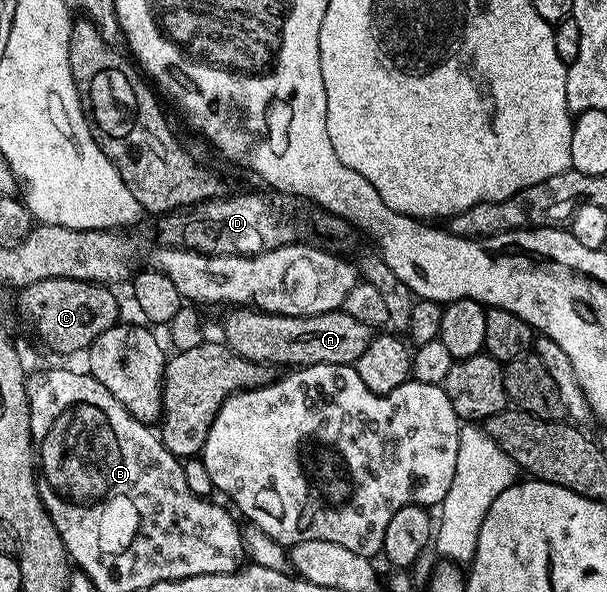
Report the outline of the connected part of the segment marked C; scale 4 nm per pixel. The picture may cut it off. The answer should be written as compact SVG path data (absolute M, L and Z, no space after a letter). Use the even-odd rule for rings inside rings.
M42 279L19 290L20 313L40 336L44 345L56 353L86 351L102 335L121 320L120 301L107 285L95 285L78 279Z

